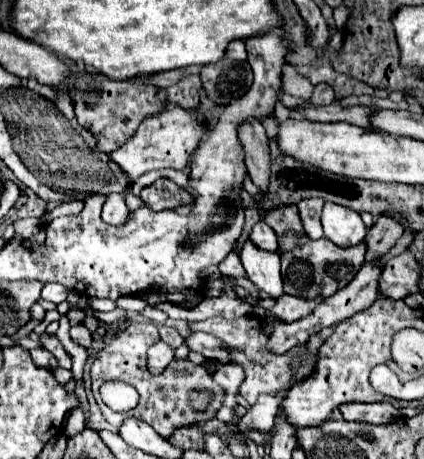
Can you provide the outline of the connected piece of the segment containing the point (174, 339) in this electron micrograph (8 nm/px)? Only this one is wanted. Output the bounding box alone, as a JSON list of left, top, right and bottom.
[158,327,184,349]

